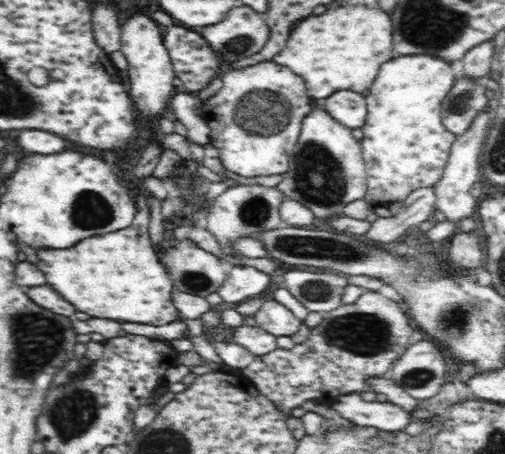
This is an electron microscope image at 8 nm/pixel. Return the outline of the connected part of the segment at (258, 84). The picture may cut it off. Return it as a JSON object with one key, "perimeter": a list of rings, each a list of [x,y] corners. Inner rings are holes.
{"perimeter":[[[267,60],[244,68],[224,68],[219,77],[222,85],[220,90],[202,106],[202,116],[210,129],[210,143],[217,149],[219,159],[227,171],[233,171],[242,177],[285,176],[289,172],[289,158],[298,141],[302,121],[311,112],[313,99],[306,91],[305,81],[301,76],[289,73],[289,68]],[[253,91],[273,91],[279,93],[291,107],[289,125],[275,135],[259,135],[243,129],[235,121],[237,103]]]}

